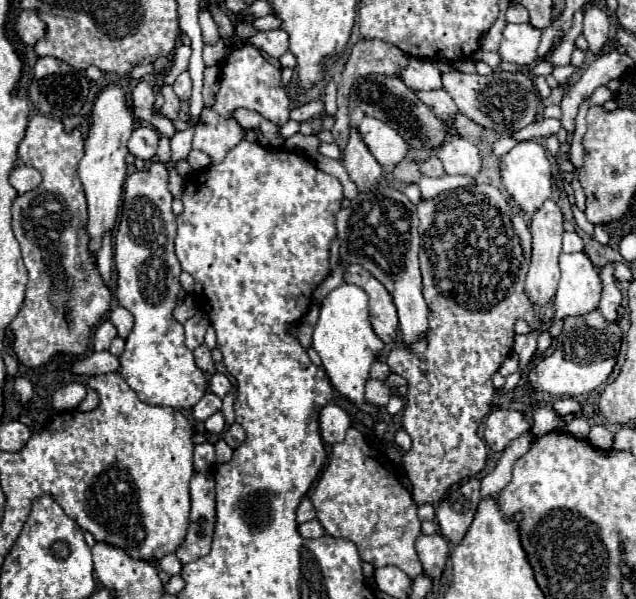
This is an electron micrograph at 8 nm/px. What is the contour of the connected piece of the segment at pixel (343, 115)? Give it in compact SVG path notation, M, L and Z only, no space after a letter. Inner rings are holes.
M373 39L373 41L359 41L353 49L351 49L351 55L347 59L347 65L345 65L345 71L341 75L341 81L337 85L337 113L335 113L335 125L331 129L337 145L343 149L347 145L347 139L349 139L349 115L347 115L347 93L351 89L351 85L355 83L357 77L365 77L365 75L371 75L371 73L379 73L379 75L395 75L399 69L403 69L409 61L409 55L403 53L399 47L391 45L391 43L385 43L385 41L379 41L379 39Z

